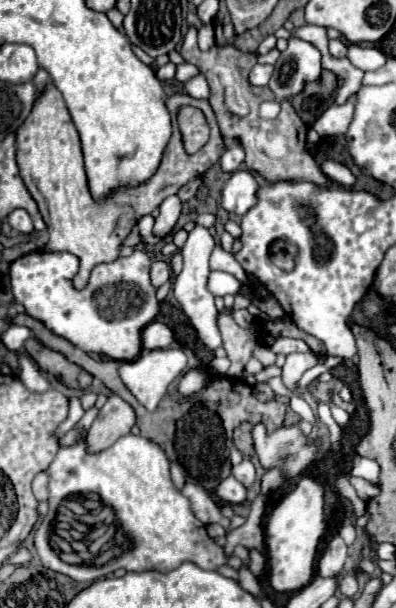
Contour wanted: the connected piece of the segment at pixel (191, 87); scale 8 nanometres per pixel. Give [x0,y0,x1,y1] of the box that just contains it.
[182,74,210,98]

